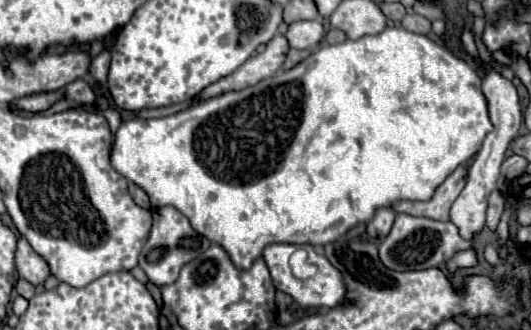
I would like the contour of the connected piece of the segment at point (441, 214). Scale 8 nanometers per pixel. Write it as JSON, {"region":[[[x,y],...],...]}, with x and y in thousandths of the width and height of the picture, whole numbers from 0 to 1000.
{"region":[[[866,503],[821,576],[814,606],[802,606],[802,612],[757,606],[757,612],[746,612],[738,630],[746,642],[761,642],[761,648],[776,648],[776,655],[806,655],[806,661],[817,661],[817,667],[847,667],[847,624],[855,618],[855,606],[866,594],[870,570],[878,564],[878,527],[881,527],[881,503]]]}

